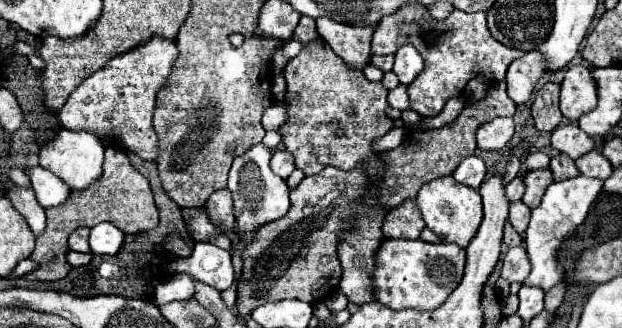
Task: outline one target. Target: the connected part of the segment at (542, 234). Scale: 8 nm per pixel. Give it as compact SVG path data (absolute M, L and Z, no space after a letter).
M573 177L573 179L565 179L565 181L553 181L545 195L543 201L537 209L533 209L531 213L531 223L525 231L525 245L527 245L527 253L531 259L531 275L527 277L527 285L535 285L541 287L543 291L549 291L551 287L555 287L561 281L561 273L557 271L557 253L563 245L563 239L569 239L577 225L585 221L589 207L593 205L593 201L597 199L597 195L603 189L603 181L601 179L591 179L591 177Z

